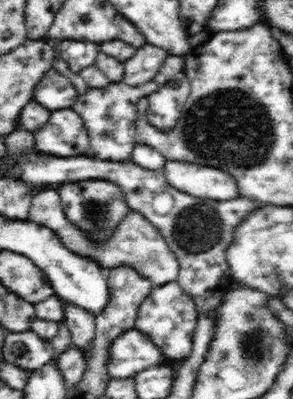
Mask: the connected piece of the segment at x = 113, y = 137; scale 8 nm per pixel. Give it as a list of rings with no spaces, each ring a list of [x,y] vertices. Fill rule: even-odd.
[[[168,56],[160,73],[141,86],[129,86],[123,81],[110,83],[105,88],[89,89],[86,93],[78,93],[72,109],[82,116],[90,140],[90,154],[95,158],[113,162],[131,161],[133,147],[137,144],[135,130],[137,101],[148,97],[161,85],[182,74],[183,59]]]

